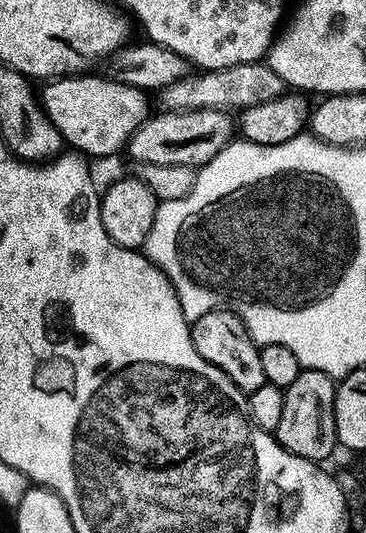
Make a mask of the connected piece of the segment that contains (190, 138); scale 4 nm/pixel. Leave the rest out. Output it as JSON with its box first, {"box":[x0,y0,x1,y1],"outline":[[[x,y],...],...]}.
{"box":[126,108,234,170],"outline":[[[199,108],[198,110],[190,110],[189,112],[170,112],[160,110],[149,115],[142,126],[138,126],[138,130],[128,140],[126,152],[129,152],[134,159],[137,160],[137,165],[143,166],[186,166],[193,170],[199,170],[204,165],[209,164],[220,151],[231,144],[234,139],[234,120],[232,120],[227,111],[223,108]]]}

